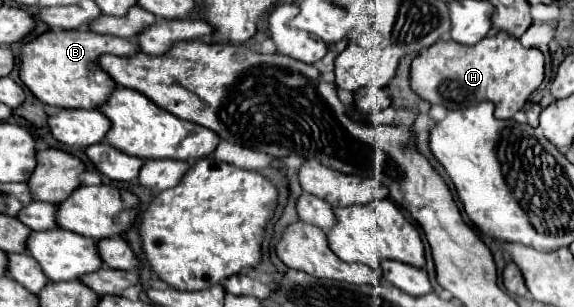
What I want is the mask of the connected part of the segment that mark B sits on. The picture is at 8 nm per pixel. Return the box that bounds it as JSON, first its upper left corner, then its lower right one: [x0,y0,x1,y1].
[21,29,141,109]

